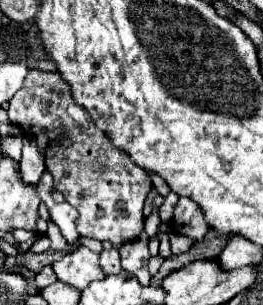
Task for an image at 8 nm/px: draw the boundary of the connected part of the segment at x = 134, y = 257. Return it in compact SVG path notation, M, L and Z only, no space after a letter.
M146 232L140 234L140 240L136 240L136 244L126 244L124 248L120 248L120 260L122 260L122 270L134 274L142 286L150 284L152 276L148 272L150 252L148 252Z

